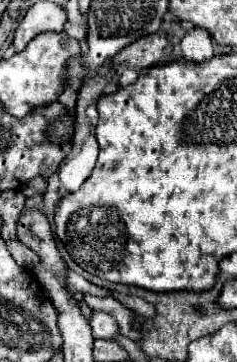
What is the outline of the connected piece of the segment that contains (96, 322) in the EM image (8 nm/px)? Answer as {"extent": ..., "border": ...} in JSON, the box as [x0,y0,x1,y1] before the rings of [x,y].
{"extent":[90,311,120,339],"border":[[[96,311],[96,313],[92,315],[90,327],[92,327],[94,339],[114,339],[116,335],[120,335],[118,323],[116,323],[114,317],[108,315],[108,313],[98,313],[98,311]]]}

